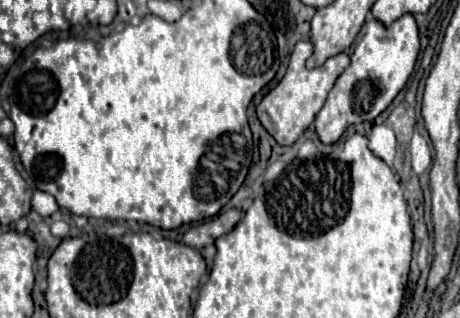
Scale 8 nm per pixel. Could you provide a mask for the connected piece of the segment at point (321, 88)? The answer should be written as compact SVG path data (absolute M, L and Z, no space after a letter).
M300 40L292 50L288 70L286 70L284 78L280 80L280 84L276 88L272 88L262 98L262 102L256 106L256 114L258 114L260 122L262 122L262 126L274 136L274 140L280 146L290 146L304 134L304 130L314 122L314 116L318 114L318 110L324 106L328 90L334 86L336 78L350 64L348 54L342 52L342 54L336 54L336 56L328 58L320 68L308 70L304 66L308 56L310 56L310 40Z

